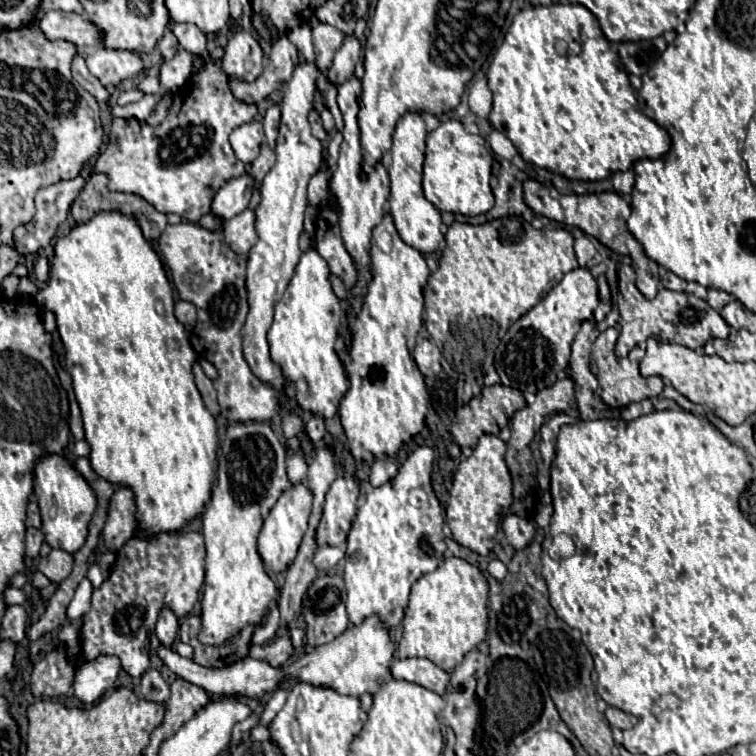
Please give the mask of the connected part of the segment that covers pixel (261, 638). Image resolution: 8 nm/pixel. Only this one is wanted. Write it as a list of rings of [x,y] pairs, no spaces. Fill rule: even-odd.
[[[275,605],[270,611],[267,623],[254,631],[252,643],[263,645],[273,639],[279,627],[279,621],[280,613],[277,605]]]

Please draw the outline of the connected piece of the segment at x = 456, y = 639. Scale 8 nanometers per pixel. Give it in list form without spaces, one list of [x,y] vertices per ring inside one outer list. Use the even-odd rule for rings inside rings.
[[[447,558],[435,572],[421,576],[413,584],[405,608],[399,656],[429,658],[439,668],[451,672],[487,636],[487,592],[487,578],[463,558]]]

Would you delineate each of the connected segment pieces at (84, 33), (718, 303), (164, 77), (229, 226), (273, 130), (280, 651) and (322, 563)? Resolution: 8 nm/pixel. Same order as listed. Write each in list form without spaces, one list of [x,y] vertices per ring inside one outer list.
[[[47,10],[43,18],[35,18],[35,24],[49,40],[65,40],[75,46],[99,46],[99,30],[87,24],[81,14]]]
[[[711,288],[709,290],[709,294],[707,294],[707,302],[719,312],[727,302],[731,302],[733,300],[733,296],[731,294],[727,294],[727,292],[723,292],[723,290],[715,290],[715,288]]]
[[[183,48],[175,54],[173,60],[163,62],[161,66],[161,88],[179,88],[181,84],[185,84],[185,80],[191,76],[191,64],[193,64],[193,56],[187,56],[187,52],[183,52]]]
[[[243,210],[235,218],[227,220],[223,232],[225,232],[225,242],[229,244],[229,248],[237,256],[247,260],[249,250],[257,242],[257,236],[255,236],[255,212],[253,210]]]
[[[277,104],[269,106],[263,118],[263,128],[265,128],[265,136],[267,136],[267,144],[271,150],[275,150],[275,140],[279,134],[279,120],[281,120],[281,110]]]
[[[289,636],[275,638],[265,646],[251,646],[249,656],[257,660],[267,660],[271,666],[281,666],[293,654],[293,644]]]
[[[317,546],[315,554],[313,554],[313,564],[319,572],[325,572],[329,568],[333,568],[341,558],[345,556],[345,552],[341,548],[335,546]]]

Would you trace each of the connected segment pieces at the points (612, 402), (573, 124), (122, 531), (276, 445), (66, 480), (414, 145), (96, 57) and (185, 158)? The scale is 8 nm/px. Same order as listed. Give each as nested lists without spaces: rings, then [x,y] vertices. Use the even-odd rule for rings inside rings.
[[[607,328],[607,330],[599,334],[593,344],[593,356],[595,358],[592,358],[592,360],[598,369],[599,396],[611,408],[623,408],[623,406],[627,406],[631,402],[639,402],[643,398],[657,398],[663,392],[663,380],[659,376],[644,378],[640,374],[639,364],[636,362],[636,359],[642,359],[645,356],[645,350],[635,347],[629,353],[628,358],[624,358],[623,360],[622,358],[618,358],[615,356],[614,351],[618,336],[619,332],[615,328]]]
[[[539,4],[539,6],[531,6],[527,10],[521,10],[513,18],[513,24],[511,24],[509,32],[505,34],[505,40],[499,46],[491,66],[487,70],[487,84],[489,84],[489,90],[493,92],[493,110],[489,114],[489,122],[493,124],[493,128],[497,128],[497,130],[503,128],[503,134],[515,144],[515,148],[519,150],[523,160],[533,162],[539,168],[545,168],[553,174],[561,174],[569,180],[605,180],[615,172],[629,170],[641,158],[661,158],[671,148],[671,138],[667,136],[667,132],[663,128],[659,128],[659,124],[655,124],[655,120],[647,118],[637,108],[635,90],[629,84],[629,76],[627,76],[627,72],[625,72],[625,68],[619,60],[619,54],[611,50],[609,40],[603,36],[601,28],[599,28],[599,22],[581,4],[551,4],[551,6],[541,6]]]
[[[117,488],[109,500],[109,512],[103,526],[103,544],[107,550],[117,552],[131,536],[135,536],[135,500],[129,488]]]
[[[241,422],[227,428],[227,438],[221,442],[217,484],[213,486],[211,504],[202,515],[207,560],[201,599],[201,644],[221,646],[245,626],[257,626],[267,616],[277,588],[257,552],[257,536],[263,526],[263,510],[267,514],[289,484],[285,448],[267,422]]]
[[[47,454],[35,466],[35,496],[41,510],[41,532],[51,548],[63,548],[75,554],[87,538],[87,526],[95,512],[95,494],[85,482],[85,478],[65,462],[63,456]]]
[[[405,114],[395,128],[393,134],[393,146],[391,146],[391,162],[389,162],[389,178],[391,178],[391,198],[389,198],[389,212],[393,216],[395,228],[401,236],[401,240],[421,254],[431,254],[439,248],[439,242],[445,240],[441,234],[441,212],[423,196],[421,188],[421,172],[423,172],[423,160],[425,160],[425,122],[421,114]]]
[[[97,48],[85,58],[89,72],[99,78],[103,86],[117,86],[127,78],[135,78],[143,70],[143,62],[135,52]]]
[[[205,62],[205,66],[197,74],[193,74],[183,88],[179,88],[173,94],[173,104],[169,108],[169,114],[159,126],[149,126],[135,118],[127,118],[127,120],[113,118],[107,148],[97,156],[91,174],[105,174],[109,180],[107,188],[111,192],[137,194],[163,214],[175,212],[187,222],[199,222],[203,214],[209,214],[215,192],[231,178],[245,174],[245,164],[231,152],[231,144],[227,136],[231,134],[233,128],[251,122],[253,116],[257,114],[257,106],[243,104],[231,94],[229,80],[227,76],[223,76],[219,64],[221,62],[217,64]]]

